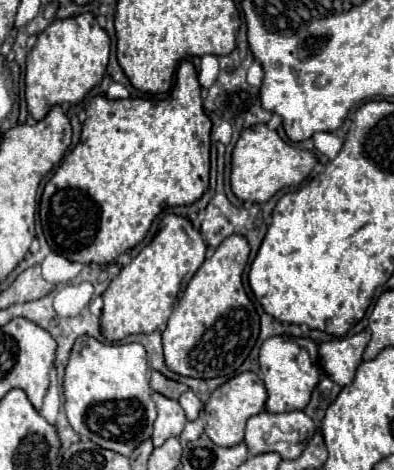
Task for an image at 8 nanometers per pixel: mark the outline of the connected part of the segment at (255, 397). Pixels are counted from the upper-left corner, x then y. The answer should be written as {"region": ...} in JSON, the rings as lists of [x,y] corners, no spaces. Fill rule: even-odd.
{"region":[[[243,372],[225,384],[221,384],[211,398],[205,404],[205,416],[207,416],[207,430],[205,434],[217,444],[217,446],[237,446],[243,442],[245,436],[245,422],[263,412],[267,402],[267,390],[263,380],[255,372]]]}

